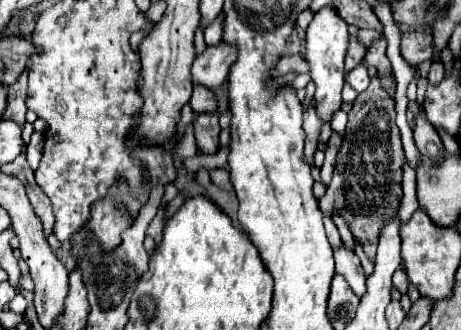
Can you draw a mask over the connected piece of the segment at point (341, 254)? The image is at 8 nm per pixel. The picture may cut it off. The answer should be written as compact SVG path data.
M341 247L339 251L335 251L335 271L343 273L343 277L347 279L349 287L359 295L365 295L365 275L359 263L359 257L353 251L347 251L345 247Z

